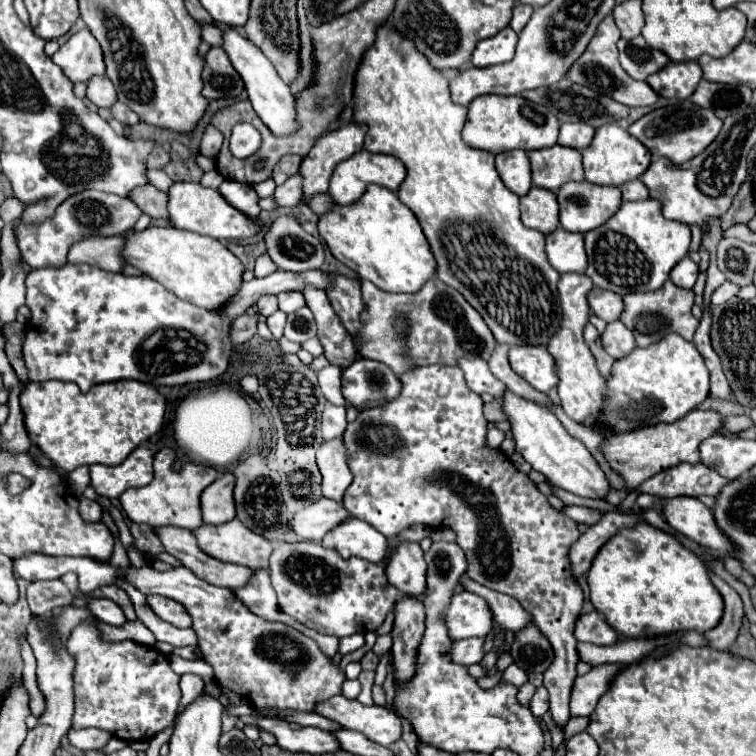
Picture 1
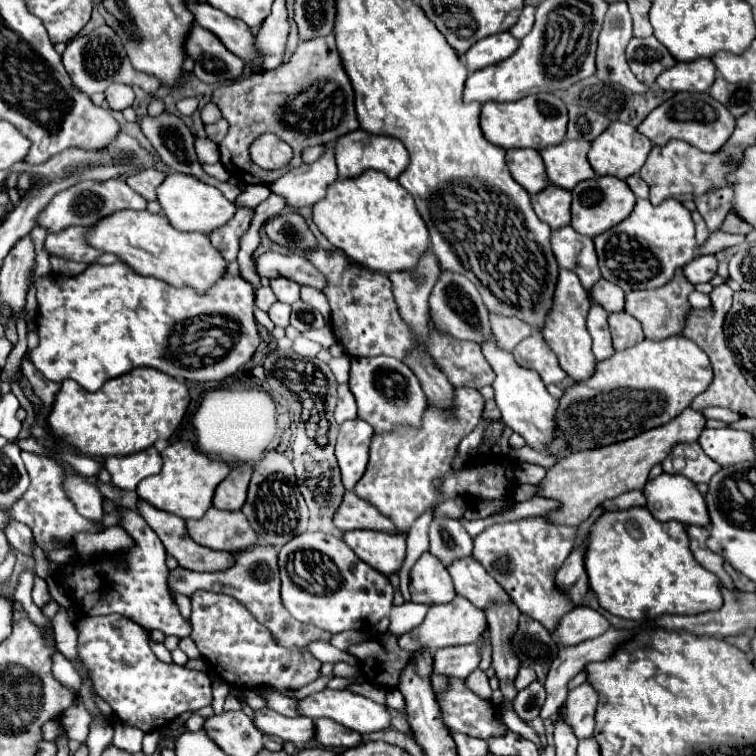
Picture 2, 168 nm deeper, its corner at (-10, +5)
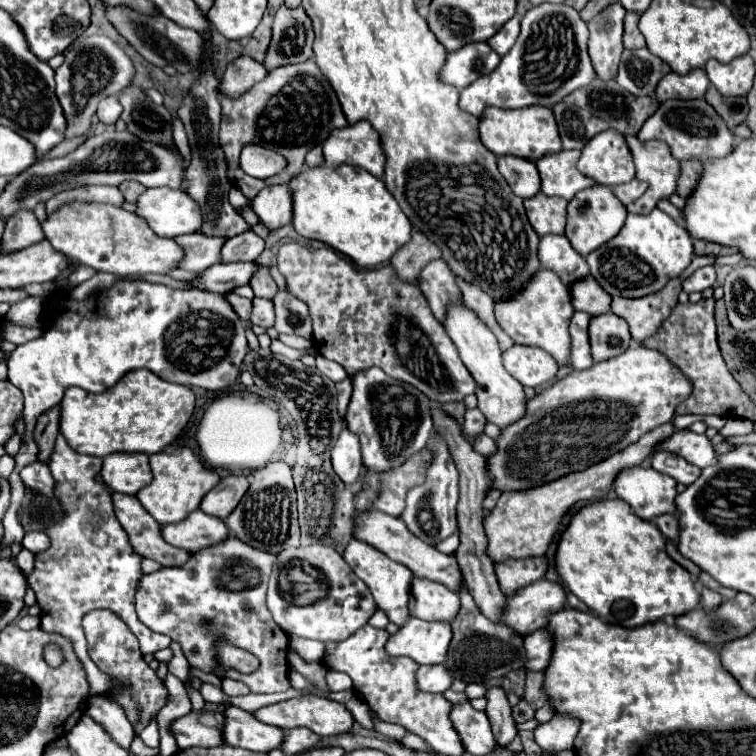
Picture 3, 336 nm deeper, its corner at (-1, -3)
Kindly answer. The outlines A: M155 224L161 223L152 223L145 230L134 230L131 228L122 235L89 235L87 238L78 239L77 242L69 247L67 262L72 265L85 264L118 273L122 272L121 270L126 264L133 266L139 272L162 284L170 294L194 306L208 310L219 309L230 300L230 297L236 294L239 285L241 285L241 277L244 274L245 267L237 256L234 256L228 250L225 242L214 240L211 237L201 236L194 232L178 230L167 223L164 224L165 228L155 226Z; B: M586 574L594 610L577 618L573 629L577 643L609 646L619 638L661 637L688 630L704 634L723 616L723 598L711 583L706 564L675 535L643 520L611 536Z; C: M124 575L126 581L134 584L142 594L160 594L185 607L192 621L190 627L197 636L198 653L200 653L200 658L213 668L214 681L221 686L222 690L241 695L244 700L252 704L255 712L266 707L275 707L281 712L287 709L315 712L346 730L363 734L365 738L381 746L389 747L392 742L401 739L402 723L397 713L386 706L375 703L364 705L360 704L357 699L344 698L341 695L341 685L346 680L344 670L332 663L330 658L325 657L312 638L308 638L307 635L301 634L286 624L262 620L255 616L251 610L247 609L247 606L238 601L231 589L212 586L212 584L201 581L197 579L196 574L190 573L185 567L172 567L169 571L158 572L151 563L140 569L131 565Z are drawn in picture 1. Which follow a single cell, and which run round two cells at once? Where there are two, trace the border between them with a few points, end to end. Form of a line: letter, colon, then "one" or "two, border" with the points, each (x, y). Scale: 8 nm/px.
A: two, border (122, 235), (123, 244), (120, 249), (120, 255), (126, 263)
B: two, border (594, 610), (603, 616), (604, 620), (619, 637)
C: two, border (340, 695), (332, 695), (321, 700), (313, 708), (314, 711)

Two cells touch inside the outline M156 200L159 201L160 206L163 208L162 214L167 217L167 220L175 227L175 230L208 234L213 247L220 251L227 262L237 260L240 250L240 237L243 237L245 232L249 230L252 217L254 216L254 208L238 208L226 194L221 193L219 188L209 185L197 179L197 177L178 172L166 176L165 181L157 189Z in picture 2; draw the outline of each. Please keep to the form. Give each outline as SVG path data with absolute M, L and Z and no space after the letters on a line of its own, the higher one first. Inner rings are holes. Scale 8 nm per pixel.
M174 173L166 176L157 189L157 201L161 204L162 214L167 217L175 230L209 234L212 230L226 225L236 212L236 205L226 194L214 185L209 185L197 177Z
M236 208L235 215L226 225L208 234L213 247L220 251L227 262L237 260L240 250L240 237L249 230L254 208Z

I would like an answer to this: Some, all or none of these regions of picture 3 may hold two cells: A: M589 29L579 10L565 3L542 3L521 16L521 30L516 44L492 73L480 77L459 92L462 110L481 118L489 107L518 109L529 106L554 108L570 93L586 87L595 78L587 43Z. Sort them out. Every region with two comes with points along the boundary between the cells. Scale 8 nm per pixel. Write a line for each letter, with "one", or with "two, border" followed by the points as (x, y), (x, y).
A: one

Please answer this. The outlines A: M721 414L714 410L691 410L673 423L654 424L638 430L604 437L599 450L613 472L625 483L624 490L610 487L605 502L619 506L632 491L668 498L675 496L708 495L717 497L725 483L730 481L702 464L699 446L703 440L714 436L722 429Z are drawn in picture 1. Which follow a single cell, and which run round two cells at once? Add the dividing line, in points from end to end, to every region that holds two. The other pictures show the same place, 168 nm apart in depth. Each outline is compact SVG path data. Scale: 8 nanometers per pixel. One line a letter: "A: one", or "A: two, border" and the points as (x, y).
A: two, border (700, 461), (694, 463), (682, 461), (662, 469), (645, 479), (636, 490)

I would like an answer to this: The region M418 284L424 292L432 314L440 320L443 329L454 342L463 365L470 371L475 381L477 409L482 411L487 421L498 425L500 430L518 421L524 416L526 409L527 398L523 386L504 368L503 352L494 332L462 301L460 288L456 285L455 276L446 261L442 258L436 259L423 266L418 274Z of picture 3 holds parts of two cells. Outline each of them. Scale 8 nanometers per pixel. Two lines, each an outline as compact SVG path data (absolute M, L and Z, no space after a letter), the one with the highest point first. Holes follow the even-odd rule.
M442 258L423 266L418 274L418 284L424 292L432 314L440 322L444 321L446 309L450 304L459 304L462 301L455 276Z
M461 301L459 304L450 304L447 307L441 325L454 342L463 365L470 371L475 381L477 409L482 411L486 420L495 423L501 430L524 416L527 398L523 386L511 373L507 373L499 343L494 332L482 321L482 318Z

